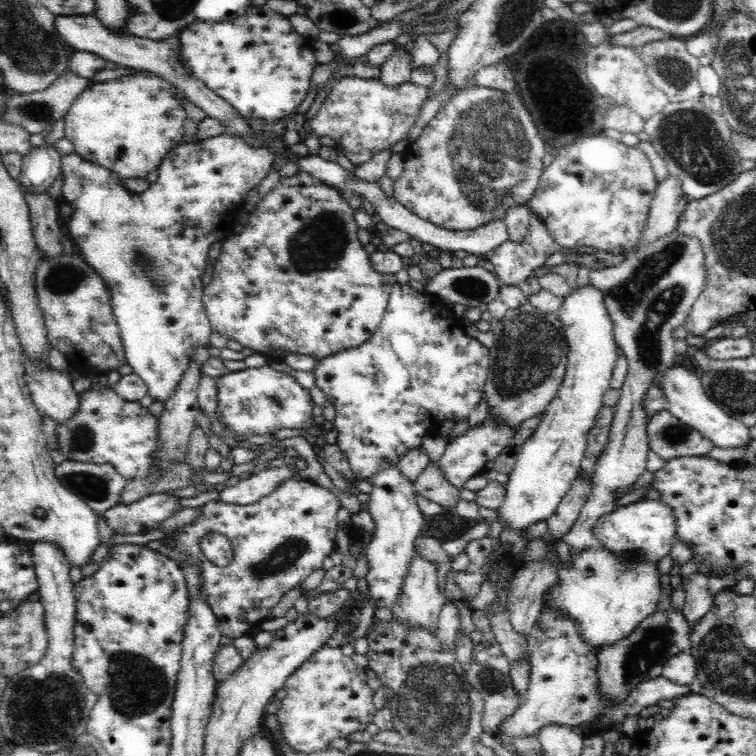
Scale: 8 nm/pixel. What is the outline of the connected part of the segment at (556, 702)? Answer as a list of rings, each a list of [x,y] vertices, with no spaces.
[[[543,607],[526,637],[531,650],[528,658],[530,682],[518,710],[501,722],[501,734],[509,738],[536,735],[541,727],[547,725],[571,729],[578,726],[591,727],[598,720],[620,725],[628,716],[639,715],[642,708],[656,705],[659,700],[674,700],[692,693],[689,686],[676,684],[660,674],[635,686],[622,702],[602,699],[598,695],[598,649],[588,645],[580,637],[576,621],[570,619],[570,615],[562,615],[562,611],[556,607]]]

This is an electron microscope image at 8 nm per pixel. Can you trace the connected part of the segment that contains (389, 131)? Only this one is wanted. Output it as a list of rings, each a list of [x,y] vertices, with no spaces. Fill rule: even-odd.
[[[356,75],[343,77],[332,86],[330,93],[319,109],[318,115],[311,119],[308,124],[319,137],[332,137],[336,142],[335,148],[341,146],[348,160],[355,167],[360,166],[360,164],[368,162],[377,152],[390,148],[399,140],[408,137],[408,132],[414,126],[414,122],[418,120],[420,110],[428,100],[430,92],[432,92],[432,87],[422,87],[410,82],[390,88],[379,79],[363,79]]]

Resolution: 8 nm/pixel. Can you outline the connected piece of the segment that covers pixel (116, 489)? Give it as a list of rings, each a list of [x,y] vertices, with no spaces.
[[[67,459],[55,464],[55,475],[71,493],[100,514],[120,503],[125,478],[111,464],[92,464]]]

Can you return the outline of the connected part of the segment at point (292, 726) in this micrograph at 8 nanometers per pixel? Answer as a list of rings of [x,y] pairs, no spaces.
[[[327,645],[318,648],[284,682],[286,696],[278,701],[276,715],[286,743],[296,753],[328,750],[332,739],[346,739],[352,733],[366,731],[373,723],[377,711],[372,702],[374,691],[366,683],[366,668],[358,667],[340,649]]]

